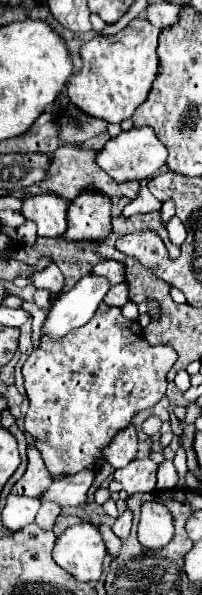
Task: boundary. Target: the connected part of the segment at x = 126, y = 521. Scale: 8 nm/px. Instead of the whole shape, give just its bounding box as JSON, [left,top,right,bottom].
[113,510,131,540]

